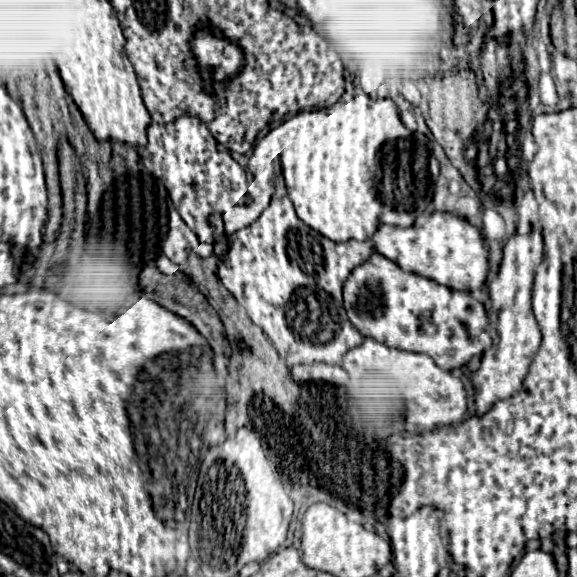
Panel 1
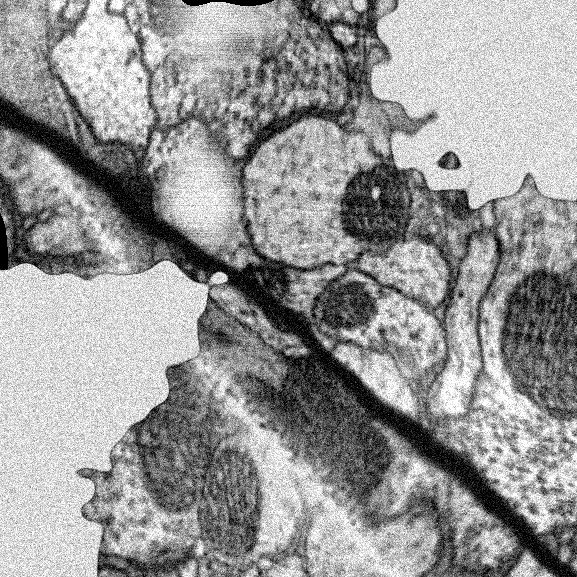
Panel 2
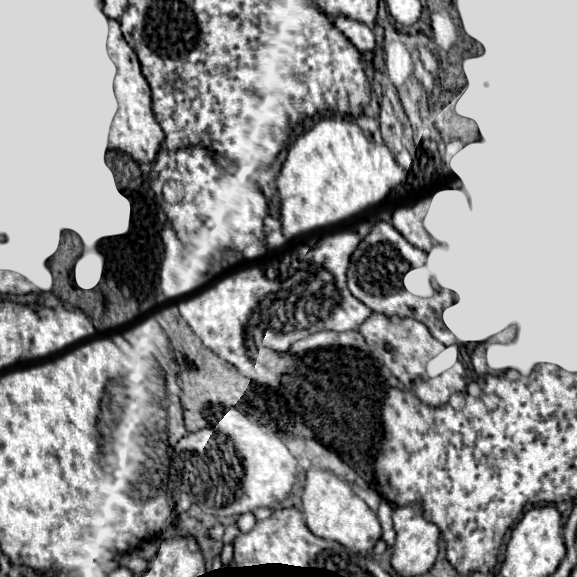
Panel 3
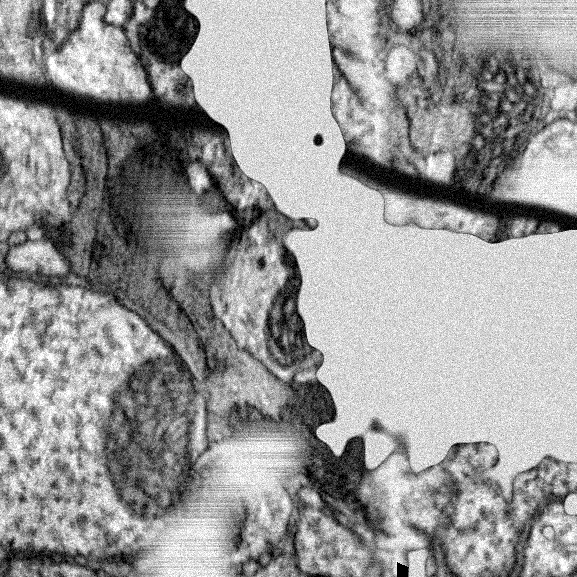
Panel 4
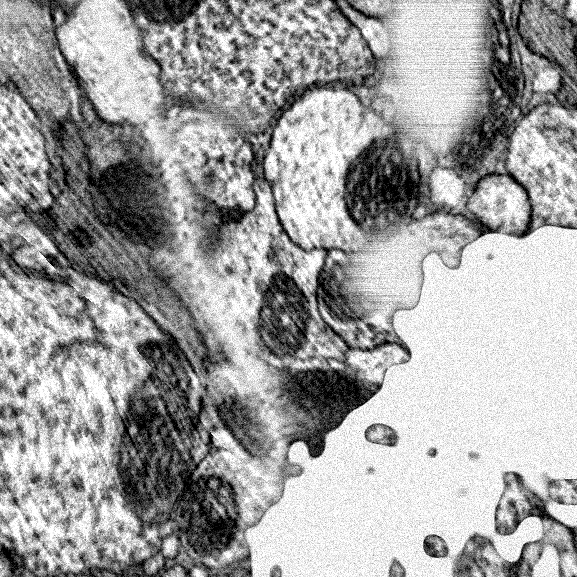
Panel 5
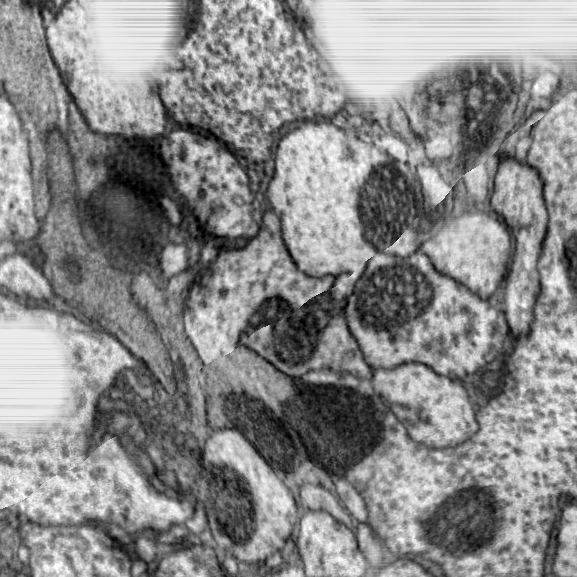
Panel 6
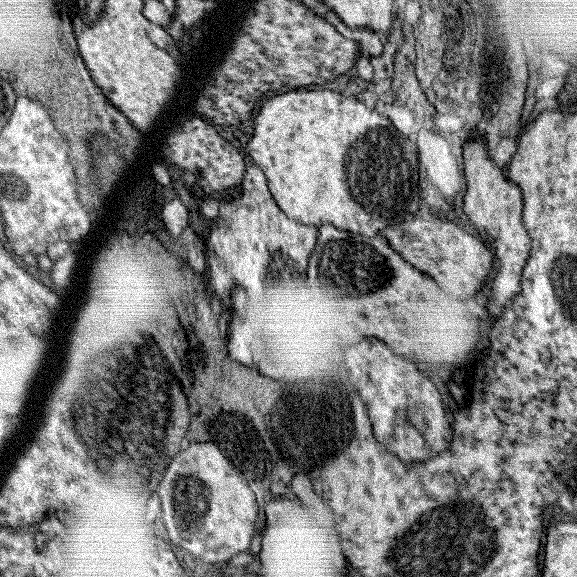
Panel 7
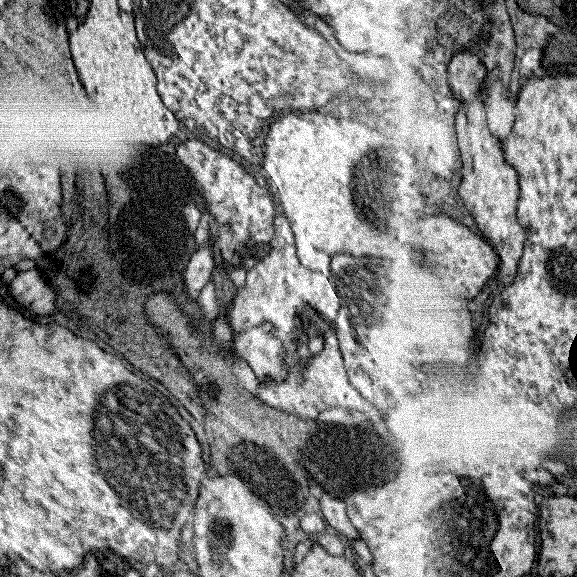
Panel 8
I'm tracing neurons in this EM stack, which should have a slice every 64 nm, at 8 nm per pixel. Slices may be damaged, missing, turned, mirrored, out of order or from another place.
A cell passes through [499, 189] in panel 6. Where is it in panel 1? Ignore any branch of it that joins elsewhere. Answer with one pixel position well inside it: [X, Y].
[505, 366]

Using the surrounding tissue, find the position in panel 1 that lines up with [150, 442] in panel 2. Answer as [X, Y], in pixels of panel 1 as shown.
[143, 449]

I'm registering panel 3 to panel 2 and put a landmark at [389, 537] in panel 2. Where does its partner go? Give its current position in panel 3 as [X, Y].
[407, 516]

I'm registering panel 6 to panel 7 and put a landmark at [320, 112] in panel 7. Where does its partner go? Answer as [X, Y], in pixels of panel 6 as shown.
[328, 154]

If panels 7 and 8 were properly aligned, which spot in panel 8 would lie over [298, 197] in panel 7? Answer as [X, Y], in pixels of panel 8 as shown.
[311, 227]

